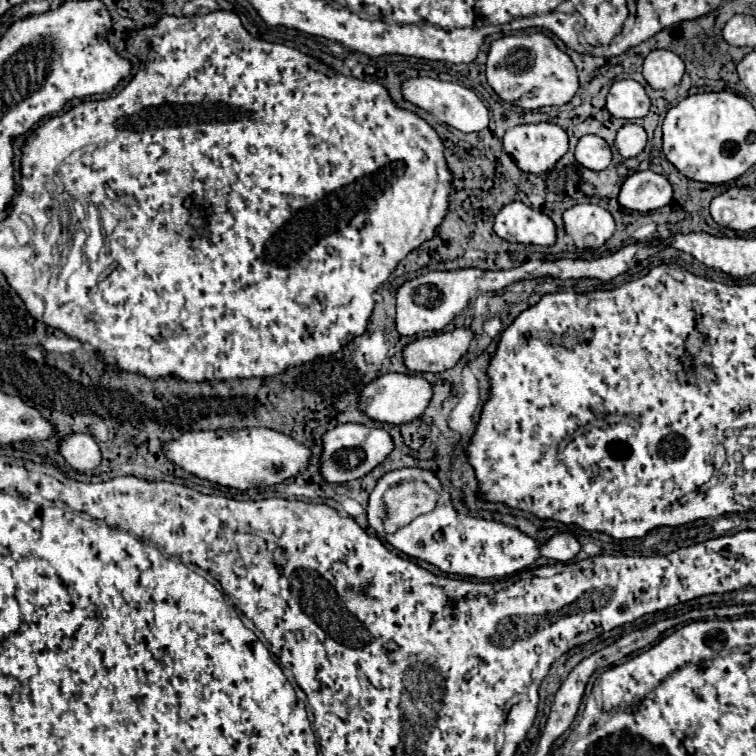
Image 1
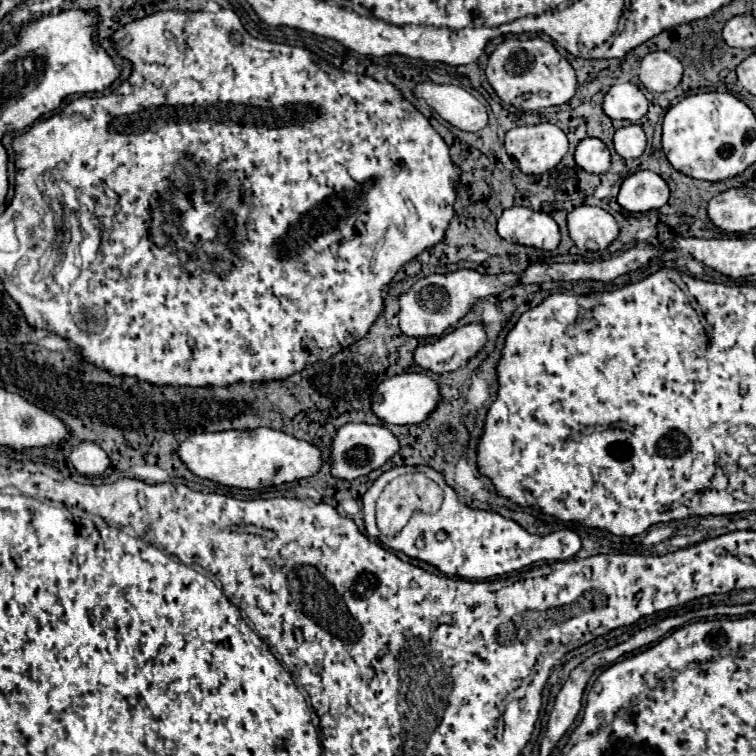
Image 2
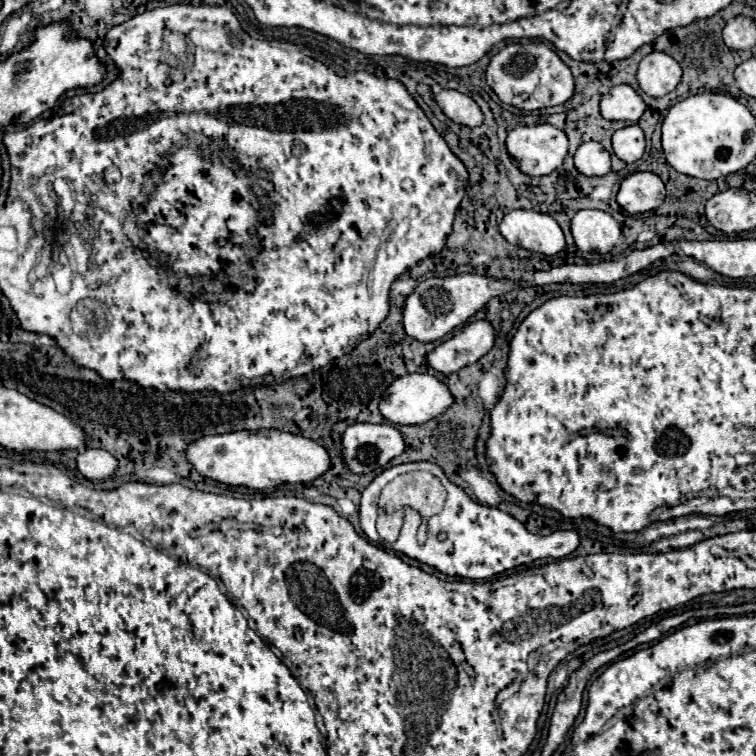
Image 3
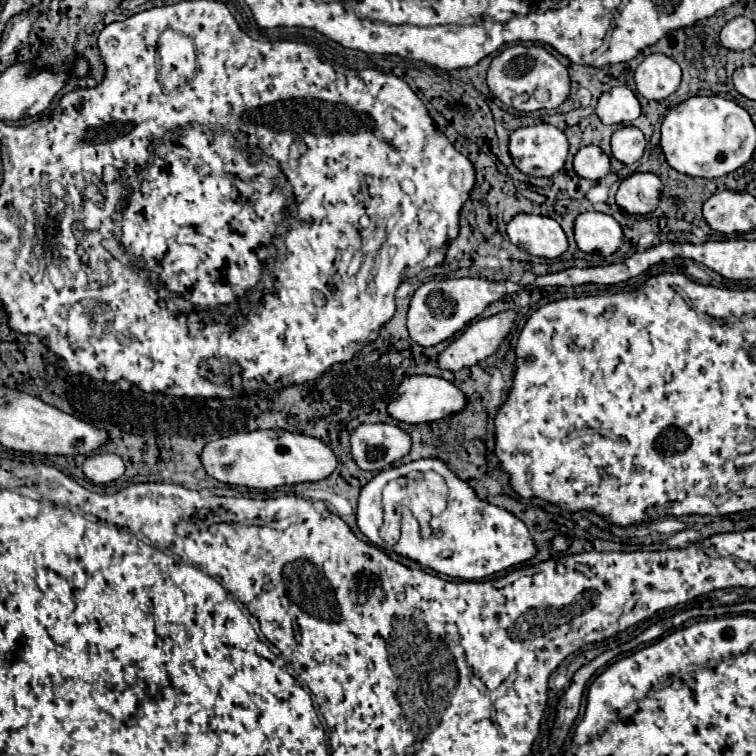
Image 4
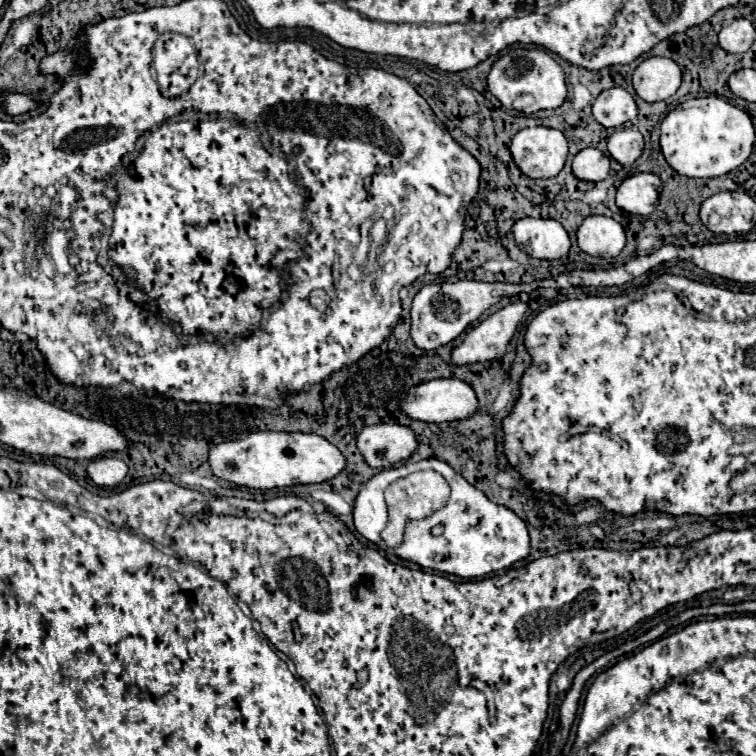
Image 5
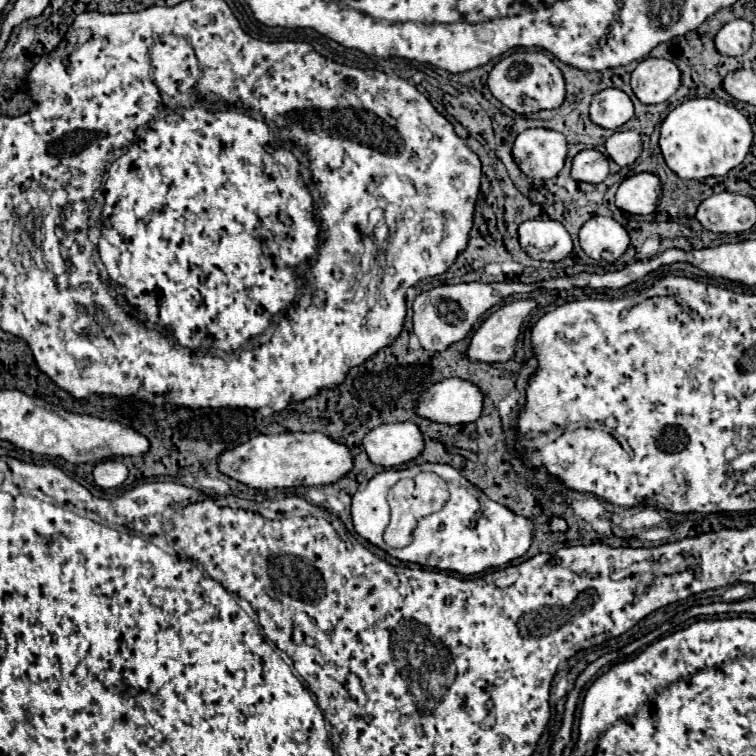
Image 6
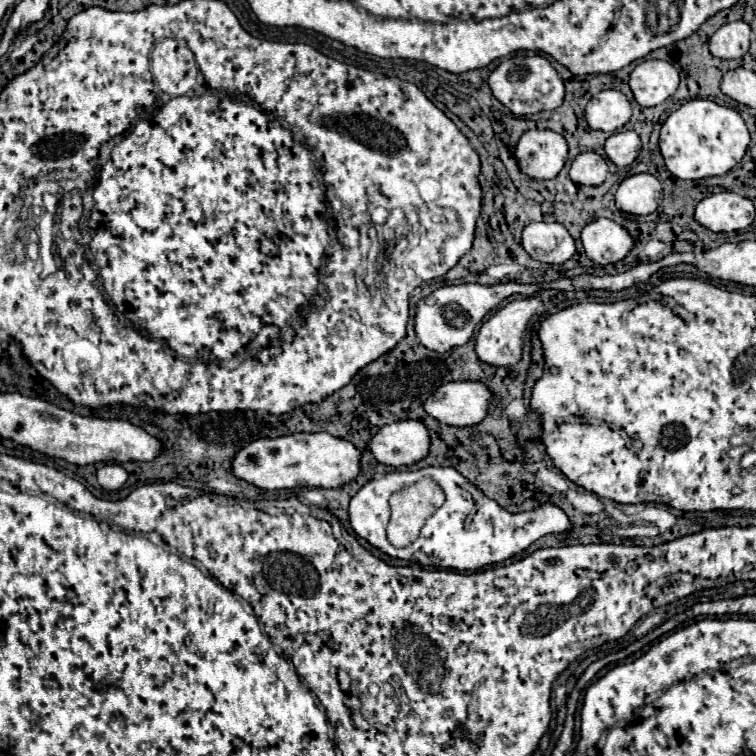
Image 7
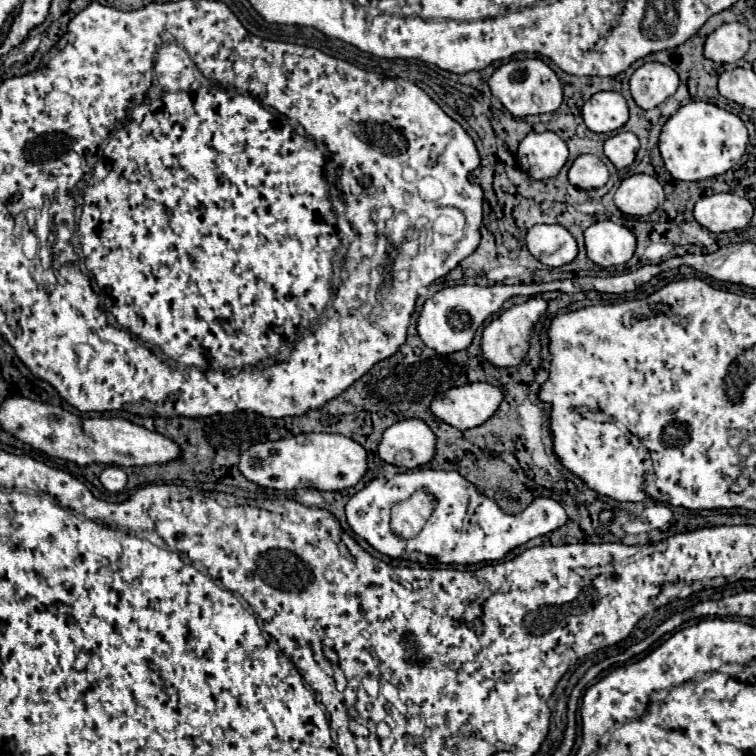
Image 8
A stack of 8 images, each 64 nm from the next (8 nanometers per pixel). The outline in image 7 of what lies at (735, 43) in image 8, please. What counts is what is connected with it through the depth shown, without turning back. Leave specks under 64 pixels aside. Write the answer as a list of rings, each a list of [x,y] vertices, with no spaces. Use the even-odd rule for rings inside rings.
[[[744,20],[724,24],[710,38],[710,52],[724,60],[738,60],[750,48],[750,26]]]

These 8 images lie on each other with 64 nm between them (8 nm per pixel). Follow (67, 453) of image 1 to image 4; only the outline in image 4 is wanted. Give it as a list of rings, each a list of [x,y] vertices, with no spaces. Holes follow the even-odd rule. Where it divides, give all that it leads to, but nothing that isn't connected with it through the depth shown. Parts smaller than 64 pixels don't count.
[[[94,452],[94,454],[86,456],[82,470],[84,470],[86,478],[92,480],[94,484],[106,484],[106,482],[114,482],[116,478],[120,478],[124,474],[124,462],[116,454]]]

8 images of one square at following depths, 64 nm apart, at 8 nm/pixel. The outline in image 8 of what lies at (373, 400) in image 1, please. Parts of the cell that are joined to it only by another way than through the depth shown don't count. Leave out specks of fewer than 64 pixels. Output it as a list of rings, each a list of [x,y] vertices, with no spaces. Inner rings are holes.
[[[486,382],[448,388],[432,400],[430,410],[446,424],[468,430],[484,424],[500,406],[502,392]]]

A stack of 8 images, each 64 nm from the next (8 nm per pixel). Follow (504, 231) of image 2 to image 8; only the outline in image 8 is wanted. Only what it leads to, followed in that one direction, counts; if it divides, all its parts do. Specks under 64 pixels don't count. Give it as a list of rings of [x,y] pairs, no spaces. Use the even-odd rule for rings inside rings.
[[[536,224],[526,232],[528,252],[546,266],[564,266],[578,254],[576,240],[560,224]]]

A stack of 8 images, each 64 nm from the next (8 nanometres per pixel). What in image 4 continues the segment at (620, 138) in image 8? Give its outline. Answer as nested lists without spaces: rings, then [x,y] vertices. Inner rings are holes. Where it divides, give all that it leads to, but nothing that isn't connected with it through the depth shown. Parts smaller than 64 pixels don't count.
[[[624,126],[612,134],[612,156],[626,166],[634,164],[644,154],[644,134],[634,126]]]

